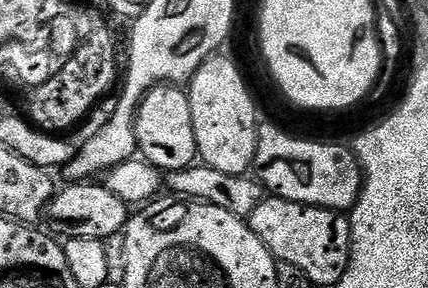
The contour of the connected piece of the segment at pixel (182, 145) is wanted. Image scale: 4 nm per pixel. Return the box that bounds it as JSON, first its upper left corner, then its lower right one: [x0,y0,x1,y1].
[135,84,199,174]

